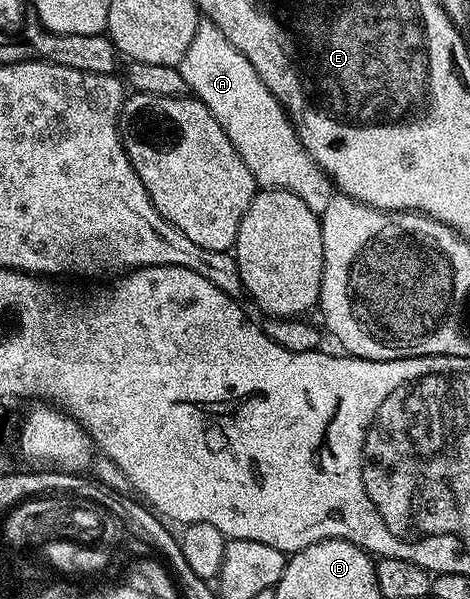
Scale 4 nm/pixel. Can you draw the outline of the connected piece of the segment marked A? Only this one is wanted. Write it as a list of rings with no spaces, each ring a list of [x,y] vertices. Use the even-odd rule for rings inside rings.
[[[206,18],[200,19],[197,30],[193,34],[193,42],[189,42],[189,50],[185,50],[185,58],[181,58],[177,67],[181,78],[185,78],[190,93],[207,107],[209,114],[213,114],[213,118],[217,118],[229,142],[233,142],[237,154],[241,154],[241,162],[249,166],[249,174],[253,174],[256,185],[260,189],[289,190],[297,194],[301,202],[309,206],[309,210],[322,214],[325,206],[329,206],[333,195],[331,177],[307,153],[301,138],[295,132],[295,127],[287,117],[287,111],[283,109],[283,103],[272,94],[269,86],[265,86],[265,82],[261,80],[261,74],[257,74],[257,70],[253,68],[253,62],[249,62],[249,58],[245,58],[245,54],[241,54],[237,46],[233,46],[233,42],[221,32],[218,25]]]

